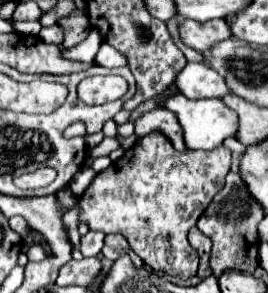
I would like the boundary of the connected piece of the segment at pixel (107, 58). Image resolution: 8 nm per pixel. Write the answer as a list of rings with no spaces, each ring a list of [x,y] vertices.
[[[102,44],[94,62],[98,66],[104,66],[104,68],[116,68],[116,66],[126,66],[124,62],[124,56],[120,56],[120,52],[114,52],[114,48],[110,44]]]

